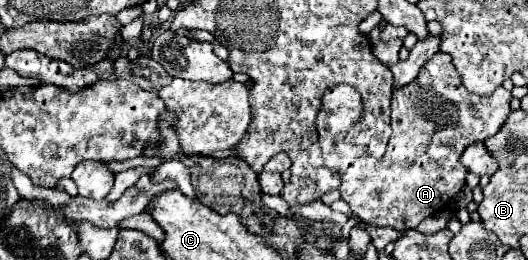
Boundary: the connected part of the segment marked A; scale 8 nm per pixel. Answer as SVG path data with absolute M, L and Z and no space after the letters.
M438 51L410 85L394 91L392 135L388 149L380 159L376 159L374 153L368 153L368 143L354 143L354 125L346 141L332 141L330 135L322 131L332 115L324 113L316 117L322 163L340 173L340 193L352 213L370 225L392 227L404 233L406 229L418 227L422 219L450 209L464 189L468 175L468 169L460 163L460 155L468 145L486 141L492 133L500 131L512 111L510 99L512 93L504 87L484 97L470 93L464 89L462 77L452 65L452 57Z

